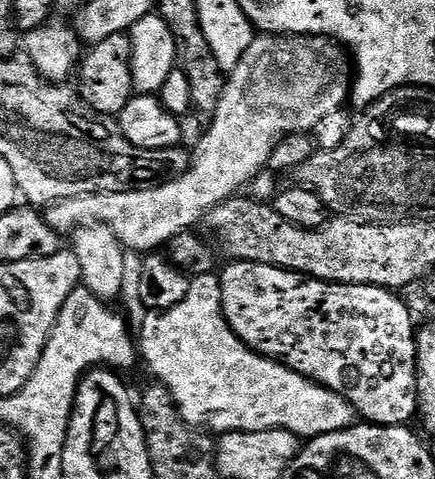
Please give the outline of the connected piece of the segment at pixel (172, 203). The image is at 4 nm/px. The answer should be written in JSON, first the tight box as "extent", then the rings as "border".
{"extent":[44,34,351,252],"border":[[[261,34],[254,37],[251,48],[247,48],[247,52],[243,52],[243,60],[239,60],[239,64],[234,70],[228,71],[225,90],[221,94],[221,99],[217,102],[216,110],[212,111],[211,118],[213,123],[209,126],[209,131],[202,136],[197,142],[197,151],[194,149],[191,154],[189,170],[182,178],[172,178],[171,181],[165,182],[161,186],[146,186],[144,190],[132,190],[131,192],[115,192],[114,194],[85,194],[82,198],[65,198],[61,202],[54,202],[44,211],[44,216],[51,224],[51,228],[55,228],[62,236],[69,236],[76,231],[77,227],[86,225],[90,222],[101,222],[104,226],[109,226],[117,233],[117,238],[121,241],[122,246],[130,251],[138,252],[157,252],[162,249],[175,236],[179,236],[179,232],[194,229],[198,224],[197,221],[204,219],[213,207],[220,202],[226,202],[228,198],[240,195],[241,190],[257,173],[263,171],[269,165],[269,157],[271,152],[280,144],[281,139],[289,134],[303,134],[313,132],[319,120],[324,120],[331,112],[342,109],[350,101],[351,98],[351,58],[347,53],[346,47],[340,42],[326,38],[324,34]]]}

